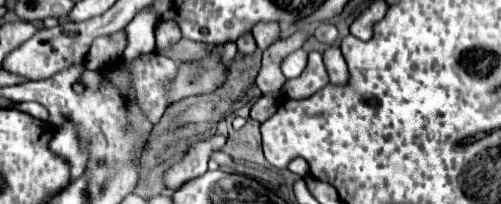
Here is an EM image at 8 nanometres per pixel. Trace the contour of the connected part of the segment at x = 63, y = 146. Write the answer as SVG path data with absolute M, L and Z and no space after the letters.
M63 125L61 129L57 129L55 137L49 143L49 149L67 161L71 175L69 183L75 183L83 175L83 159L87 159L87 155L79 151L79 139L75 139L75 127Z

